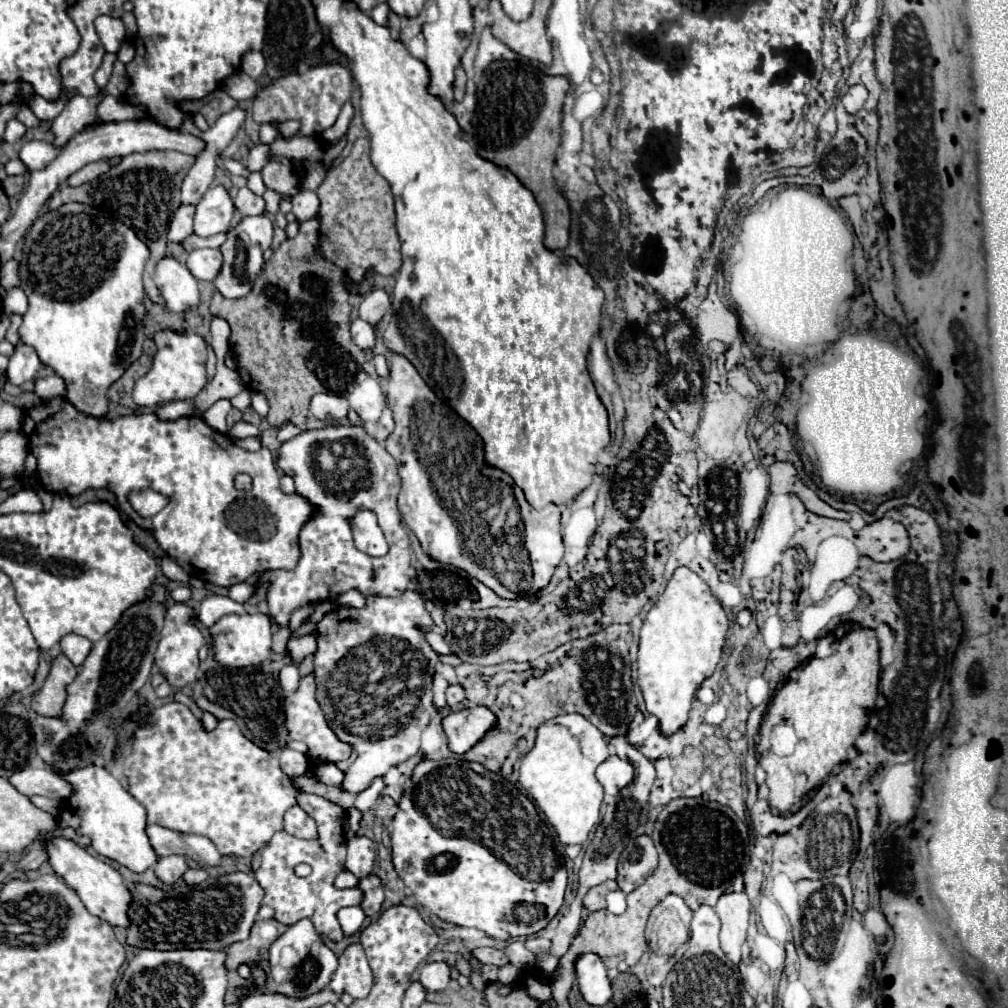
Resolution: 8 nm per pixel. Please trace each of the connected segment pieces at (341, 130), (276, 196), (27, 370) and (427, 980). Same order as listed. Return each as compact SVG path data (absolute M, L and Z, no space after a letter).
M348 101L348 103L342 107L336 123L334 123L332 127L328 127L328 129L320 135L320 139L324 139L326 145L336 145L336 143L346 135L346 129L348 129L348 123L350 123L350 119L352 119L352 113L354 113L354 109L352 109L352 103Z
M266 189L264 201L266 201L266 213L268 213L268 215L274 215L274 213L278 211L278 203L280 203L282 197L284 197L284 195L280 195L280 193L272 191L272 189Z
M20 343L16 347L16 353L10 357L8 369L6 369L6 377L10 383L20 385L24 381L32 381L36 377L36 371L40 367L40 359L34 351L34 347Z
M434 961L426 963L420 969L420 983L426 987L426 991L442 991L450 983L450 965L446 961Z

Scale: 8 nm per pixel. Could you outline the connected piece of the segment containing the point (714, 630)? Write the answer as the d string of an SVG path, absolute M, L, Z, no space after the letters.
M678 567L640 629L638 685L644 693L646 709L658 717L662 733L672 735L688 719L694 693L720 661L726 631L728 617L712 597L710 587L688 567Z

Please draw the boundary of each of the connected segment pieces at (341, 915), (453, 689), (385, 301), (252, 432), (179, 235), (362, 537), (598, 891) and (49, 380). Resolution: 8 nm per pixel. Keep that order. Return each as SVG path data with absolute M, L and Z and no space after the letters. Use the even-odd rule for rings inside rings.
M356 905L356 907L344 907L344 909L338 911L338 921L340 921L342 929L344 929L344 935L358 933L362 929L364 919L366 919L366 915L364 915L364 911L362 911L360 905Z
M450 685L446 689L446 701L450 707L454 707L456 703L460 703L464 699L464 689L460 685Z
M374 289L360 303L360 319L368 321L370 325L376 325L388 309L390 309L390 297L386 295L386 291Z
M238 421L232 429L230 429L230 435L232 437L240 437L240 439L244 439L244 437L260 437L260 431L258 431L258 427L256 425L252 425L252 423L246 423L246 421Z
M180 205L180 209L174 213L174 219L170 223L168 241L184 241L192 235L192 223L194 223L196 205Z
M358 509L354 517L348 519L354 535L354 545L374 557L382 557L388 553L386 537L378 525L376 513L370 509Z
M606 881L606 883L598 885L598 887L592 887L592 889L588 891L588 895L584 897L584 905L586 905L590 911L604 909L604 907L606 907L606 899L604 899L604 897L606 897L608 891L614 891L614 889L618 889L616 881Z
M58 375L46 377L46 387L40 387L40 399L54 399L54 397L64 397L66 395L66 385Z

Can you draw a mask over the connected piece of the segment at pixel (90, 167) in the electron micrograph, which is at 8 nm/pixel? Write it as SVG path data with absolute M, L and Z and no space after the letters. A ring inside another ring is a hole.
M96 161L96 163L88 163L84 169L76 171L74 175L68 177L68 185L70 187L78 187L78 185L84 185L88 181L94 181L96 177L100 177L102 173L106 173L110 169L108 161Z

